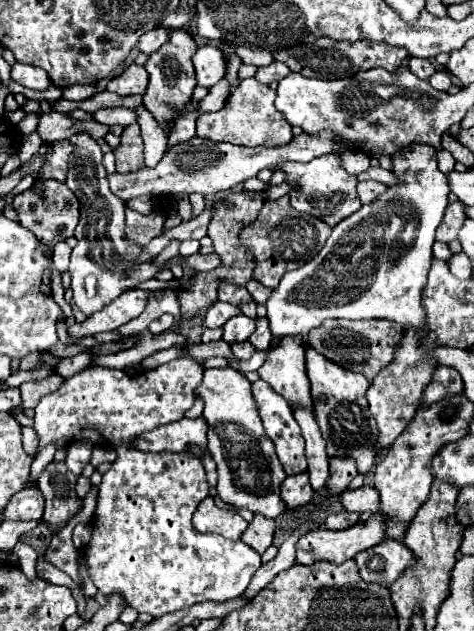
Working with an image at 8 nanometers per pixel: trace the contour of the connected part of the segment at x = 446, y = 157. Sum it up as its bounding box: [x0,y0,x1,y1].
[437,149,455,173]

